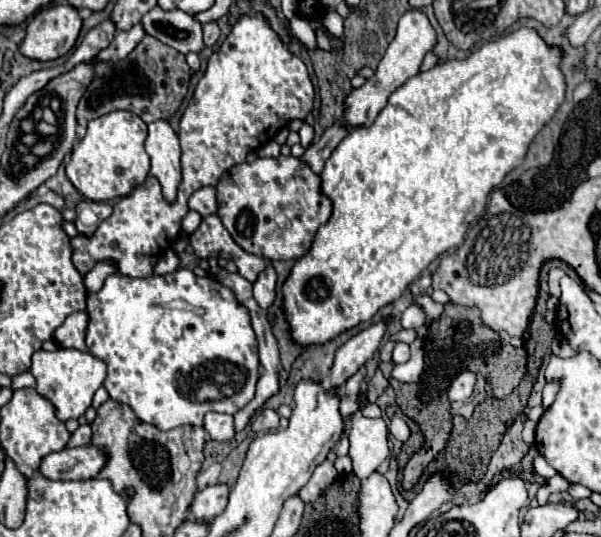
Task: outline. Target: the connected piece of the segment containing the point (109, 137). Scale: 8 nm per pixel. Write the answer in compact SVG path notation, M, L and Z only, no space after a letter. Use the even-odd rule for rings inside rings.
M109 112L91 120L85 138L73 148L71 160L65 166L67 178L87 200L93 202L127 196L137 186L141 186L149 174L149 156L143 148L145 138L147 124L137 114Z

